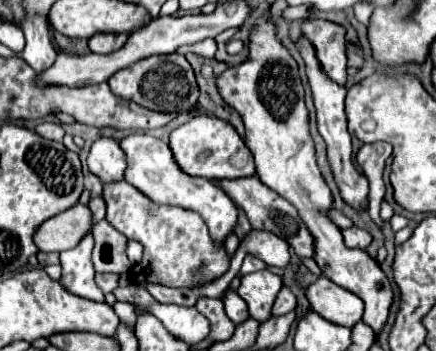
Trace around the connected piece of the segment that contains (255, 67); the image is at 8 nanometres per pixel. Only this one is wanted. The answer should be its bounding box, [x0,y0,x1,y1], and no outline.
[217,21,393,333]

